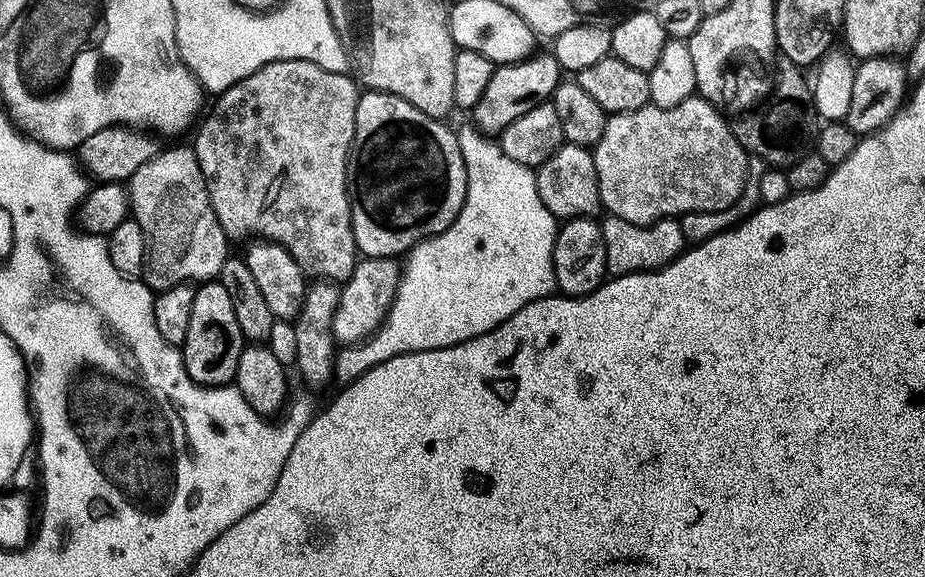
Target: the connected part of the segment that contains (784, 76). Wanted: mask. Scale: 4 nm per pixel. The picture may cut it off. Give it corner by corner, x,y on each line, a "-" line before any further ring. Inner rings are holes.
780,58
774,68
774,83
766,102
755,110
737,115
731,121
734,138
748,153
749,157
771,166
773,169
787,170
794,162
813,151
818,131
818,117
812,101
812,84
809,77
791,61

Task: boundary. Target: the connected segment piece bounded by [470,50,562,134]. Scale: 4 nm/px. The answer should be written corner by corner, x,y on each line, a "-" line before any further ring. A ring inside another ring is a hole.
540,50
525,60
513,64
501,64
493,70
493,77
487,83
477,104
470,110
471,123
485,134
499,134
510,126
510,122
522,118
526,110
545,103
552,92
562,82
562,69
551,51
-
493,132
493,133
492,133

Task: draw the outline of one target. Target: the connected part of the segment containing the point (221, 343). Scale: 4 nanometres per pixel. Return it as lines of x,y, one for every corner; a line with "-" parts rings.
205,281
196,288
186,342
180,345
183,364
191,380
204,387
225,387
235,381
238,358
246,341
234,315
227,291
218,281

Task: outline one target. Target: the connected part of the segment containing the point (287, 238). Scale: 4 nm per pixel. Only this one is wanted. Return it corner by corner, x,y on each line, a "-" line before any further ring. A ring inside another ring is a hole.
289,58
278,62
270,62
266,66
254,70
254,74
242,78
242,82
230,86
213,99
216,101
213,102
212,109
210,109
211,104
207,109
207,112
209,111
208,117
206,117
206,112
195,129
195,132
197,132
194,147
198,158
198,166
202,166
202,178
206,178
206,190
210,194
214,214
229,241
236,242
236,240
244,239
244,241
247,241
249,238
272,240
276,244
281,244
290,253
294,262
298,262
298,266
303,270
305,277
333,282
345,282
350,278
351,272
358,261
354,230
352,229
350,198
348,197
348,155
354,142
356,111
361,97
361,93
356,92
356,88
358,89
357,81
351,75
331,73
330,70
324,70
321,66
316,66
314,62

